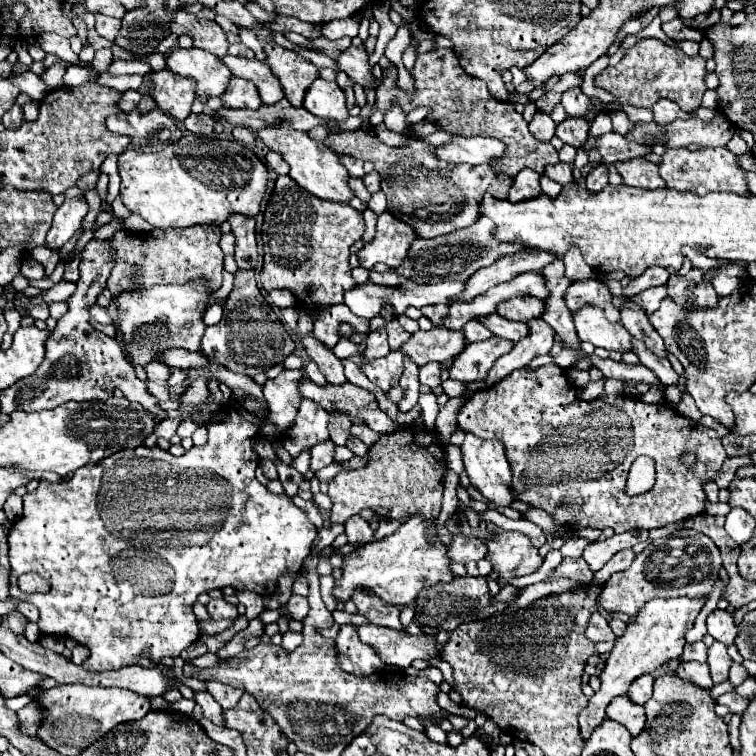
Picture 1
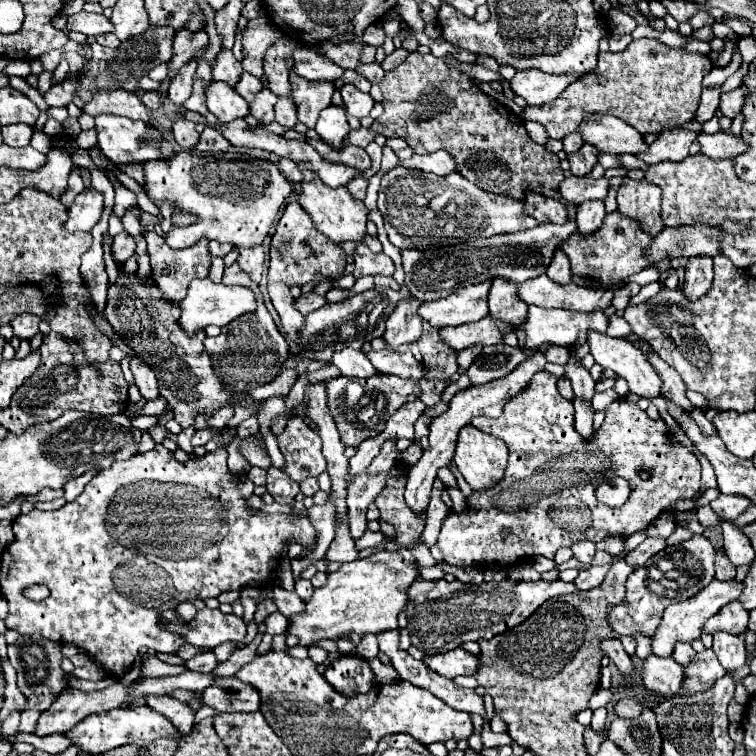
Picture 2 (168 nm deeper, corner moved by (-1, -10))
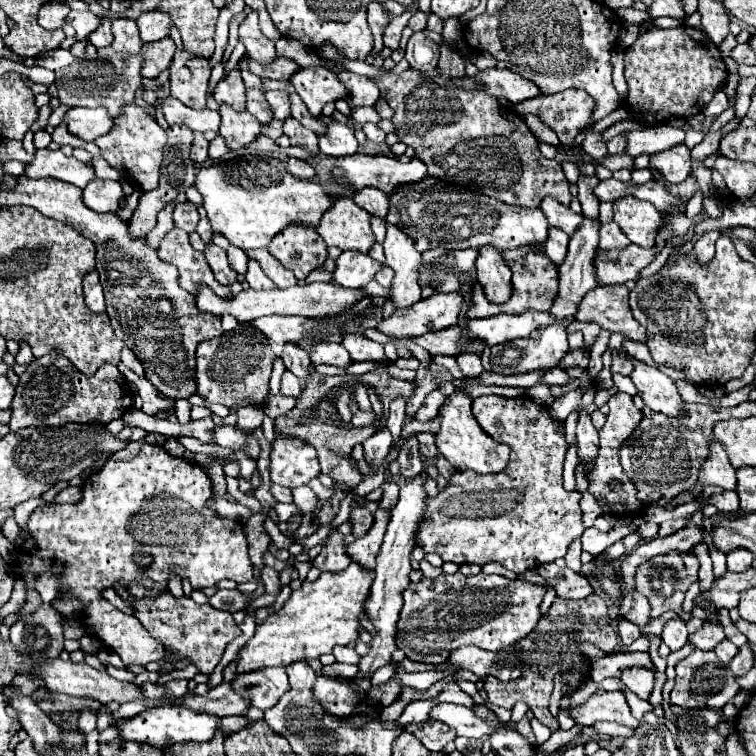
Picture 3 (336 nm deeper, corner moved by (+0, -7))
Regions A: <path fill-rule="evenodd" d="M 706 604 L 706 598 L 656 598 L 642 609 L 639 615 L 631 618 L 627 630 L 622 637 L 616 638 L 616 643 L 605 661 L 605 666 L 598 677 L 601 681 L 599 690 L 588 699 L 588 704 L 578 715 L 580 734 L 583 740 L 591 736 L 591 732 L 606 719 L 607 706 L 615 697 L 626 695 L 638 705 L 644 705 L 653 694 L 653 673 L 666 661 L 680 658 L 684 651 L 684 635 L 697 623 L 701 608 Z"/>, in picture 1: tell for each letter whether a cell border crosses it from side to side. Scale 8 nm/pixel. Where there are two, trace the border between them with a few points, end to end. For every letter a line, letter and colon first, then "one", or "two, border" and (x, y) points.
A: two, border (650, 674), (645, 672), (639, 676), (629, 686), (627, 693)

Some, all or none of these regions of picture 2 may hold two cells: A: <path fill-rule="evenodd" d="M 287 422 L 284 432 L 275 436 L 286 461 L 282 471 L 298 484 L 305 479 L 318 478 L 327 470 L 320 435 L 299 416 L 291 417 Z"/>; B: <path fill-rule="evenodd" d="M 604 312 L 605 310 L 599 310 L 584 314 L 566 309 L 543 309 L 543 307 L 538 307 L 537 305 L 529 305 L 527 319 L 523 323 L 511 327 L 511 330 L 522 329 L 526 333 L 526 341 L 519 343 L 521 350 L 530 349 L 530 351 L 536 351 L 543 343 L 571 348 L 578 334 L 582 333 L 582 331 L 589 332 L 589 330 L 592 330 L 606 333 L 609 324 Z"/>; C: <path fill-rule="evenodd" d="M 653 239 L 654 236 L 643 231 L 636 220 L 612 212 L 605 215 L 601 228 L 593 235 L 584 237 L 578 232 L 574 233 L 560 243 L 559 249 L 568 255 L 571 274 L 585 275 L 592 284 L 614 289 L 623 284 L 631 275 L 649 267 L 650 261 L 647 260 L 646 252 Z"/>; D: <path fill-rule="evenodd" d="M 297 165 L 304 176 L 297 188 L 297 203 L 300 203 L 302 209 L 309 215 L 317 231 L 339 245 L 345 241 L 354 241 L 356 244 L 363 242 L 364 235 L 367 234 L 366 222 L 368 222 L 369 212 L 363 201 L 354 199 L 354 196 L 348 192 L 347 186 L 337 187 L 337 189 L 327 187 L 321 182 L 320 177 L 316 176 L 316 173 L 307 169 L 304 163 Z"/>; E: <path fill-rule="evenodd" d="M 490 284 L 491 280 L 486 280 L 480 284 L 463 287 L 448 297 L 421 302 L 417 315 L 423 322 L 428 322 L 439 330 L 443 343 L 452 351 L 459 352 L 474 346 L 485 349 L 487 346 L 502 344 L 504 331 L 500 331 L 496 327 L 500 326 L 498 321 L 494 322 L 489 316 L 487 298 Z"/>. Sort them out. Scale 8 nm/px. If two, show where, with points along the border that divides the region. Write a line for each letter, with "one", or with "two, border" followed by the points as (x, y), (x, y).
A: one
B: one
C: one
D: one
E: two, border (488, 316), (463, 323), (438, 329)

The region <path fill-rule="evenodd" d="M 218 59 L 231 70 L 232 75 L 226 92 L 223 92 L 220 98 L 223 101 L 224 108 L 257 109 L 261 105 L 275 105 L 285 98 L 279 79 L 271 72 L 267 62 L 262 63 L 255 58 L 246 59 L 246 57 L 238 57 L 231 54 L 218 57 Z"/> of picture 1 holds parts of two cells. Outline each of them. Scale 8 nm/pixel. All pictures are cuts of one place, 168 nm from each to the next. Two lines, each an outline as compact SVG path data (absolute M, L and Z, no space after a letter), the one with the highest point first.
M231 54L218 57L231 70L232 77L240 77L251 81L257 89L264 105L275 105L285 98L279 79L271 72L267 62L257 59L246 59Z
M230 77L226 92L222 93L221 101L224 108L232 109L257 109L264 105L258 93L257 87L240 77Z

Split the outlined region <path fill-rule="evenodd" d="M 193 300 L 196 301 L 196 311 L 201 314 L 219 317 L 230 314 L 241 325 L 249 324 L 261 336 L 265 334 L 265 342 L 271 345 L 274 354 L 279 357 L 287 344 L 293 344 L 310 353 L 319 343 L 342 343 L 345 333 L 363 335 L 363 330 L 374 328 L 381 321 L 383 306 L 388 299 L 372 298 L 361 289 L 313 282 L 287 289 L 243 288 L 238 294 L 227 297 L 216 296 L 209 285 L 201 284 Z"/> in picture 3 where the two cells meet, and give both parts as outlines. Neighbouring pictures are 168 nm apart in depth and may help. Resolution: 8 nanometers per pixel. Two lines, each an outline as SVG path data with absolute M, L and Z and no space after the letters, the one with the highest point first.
M313 282L304 286L296 285L287 289L265 289L254 290L254 288L243 288L238 294L227 297L216 296L209 285L201 284L194 295L196 311L201 314L213 316L225 316L230 314L235 317L241 325L250 324L251 321L263 316L291 315L305 318L323 317L330 314L339 314L350 308L353 303L361 300L366 294L361 289L343 288L340 285L330 283Z
M364 296L358 302L352 304L350 308L347 308L344 312L339 314L330 314L323 317L305 318L302 316L291 315L270 315L263 316L259 319L255 319L250 322L250 327L256 329L256 331L263 336L265 342L271 345L274 354L277 357L283 353L284 346L287 344L293 344L294 346L305 350L305 352L312 352L315 346L323 342L336 342L342 343L345 333L352 333L357 335L363 335L363 330L367 328L376 327L377 323L382 319L383 306L387 302L387 298L380 298L371 296Z

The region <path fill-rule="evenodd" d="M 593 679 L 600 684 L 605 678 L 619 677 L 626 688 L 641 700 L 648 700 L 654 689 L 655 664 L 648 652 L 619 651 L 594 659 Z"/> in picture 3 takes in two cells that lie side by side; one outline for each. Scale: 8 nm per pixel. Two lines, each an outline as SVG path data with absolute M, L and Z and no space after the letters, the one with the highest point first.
M619 651L605 655L603 658L594 659L593 679L600 684L605 678L618 677L623 669L631 666L647 668L648 671L655 670L655 664L648 652L623 652Z
M631 666L622 670L618 676L626 688L635 693L641 700L648 700L654 689L654 672L647 668Z

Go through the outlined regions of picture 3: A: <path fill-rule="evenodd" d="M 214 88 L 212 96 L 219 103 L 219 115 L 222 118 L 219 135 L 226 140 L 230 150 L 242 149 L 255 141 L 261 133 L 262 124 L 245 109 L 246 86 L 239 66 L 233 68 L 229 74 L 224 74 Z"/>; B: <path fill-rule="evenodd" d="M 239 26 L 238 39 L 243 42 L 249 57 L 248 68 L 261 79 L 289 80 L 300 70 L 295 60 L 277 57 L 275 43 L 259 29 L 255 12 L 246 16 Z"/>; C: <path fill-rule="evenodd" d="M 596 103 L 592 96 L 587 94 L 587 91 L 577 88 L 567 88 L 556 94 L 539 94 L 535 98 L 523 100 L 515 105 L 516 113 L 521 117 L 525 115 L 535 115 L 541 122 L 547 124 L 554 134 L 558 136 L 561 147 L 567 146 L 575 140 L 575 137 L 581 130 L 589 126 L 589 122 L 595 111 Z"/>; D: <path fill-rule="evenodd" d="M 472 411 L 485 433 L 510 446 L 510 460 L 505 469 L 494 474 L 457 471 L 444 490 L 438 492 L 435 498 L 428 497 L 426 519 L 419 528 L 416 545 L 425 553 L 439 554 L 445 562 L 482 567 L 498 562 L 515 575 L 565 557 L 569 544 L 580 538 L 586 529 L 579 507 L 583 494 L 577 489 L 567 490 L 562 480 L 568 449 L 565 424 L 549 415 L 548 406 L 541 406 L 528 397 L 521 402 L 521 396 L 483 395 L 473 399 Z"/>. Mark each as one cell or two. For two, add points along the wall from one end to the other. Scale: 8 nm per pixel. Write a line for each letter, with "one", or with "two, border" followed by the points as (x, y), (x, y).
A: two, border (219, 103), (228, 103), (238, 110), (245, 109)
B: two, border (277, 57), (267, 65), (249, 58)
C: one
D: one

